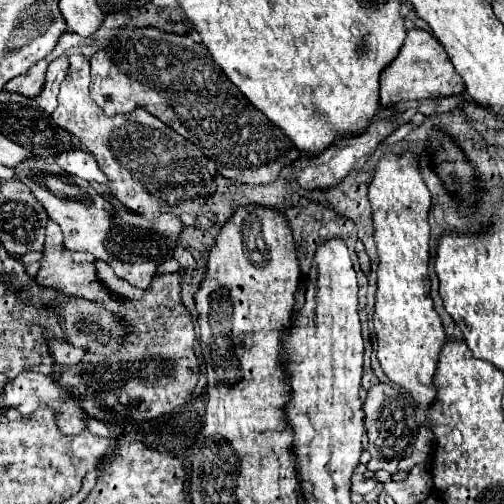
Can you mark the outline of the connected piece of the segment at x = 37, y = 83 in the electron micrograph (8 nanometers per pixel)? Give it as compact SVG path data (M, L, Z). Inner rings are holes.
M38 60L26 74L12 78L6 84L6 90L8 92L18 92L18 94L24 94L24 96L30 96L30 98L36 96L42 90L46 68L48 68L48 62L46 60Z

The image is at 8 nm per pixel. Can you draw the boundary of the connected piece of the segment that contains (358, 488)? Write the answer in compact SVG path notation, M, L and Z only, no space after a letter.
M360 474L352 476L352 492L356 492L356 494L368 494L374 486L376 486L374 478L366 478Z

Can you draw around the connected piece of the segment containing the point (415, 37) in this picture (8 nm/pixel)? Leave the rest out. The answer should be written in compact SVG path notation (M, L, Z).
M412 28L406 34L406 40L398 56L388 64L380 74L380 106L382 108L402 108L402 104L412 100L428 100L436 96L452 96L464 90L464 82L454 72L448 54L442 44L428 32Z

